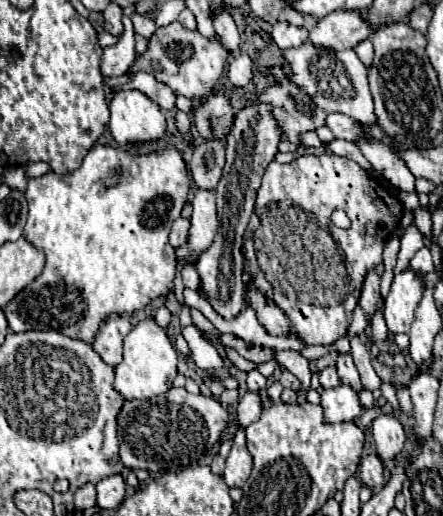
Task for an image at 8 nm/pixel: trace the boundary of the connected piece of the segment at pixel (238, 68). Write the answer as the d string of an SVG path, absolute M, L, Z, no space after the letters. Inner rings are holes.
M246 54L232 58L232 62L228 66L228 78L238 88L246 86L252 80L252 60Z

